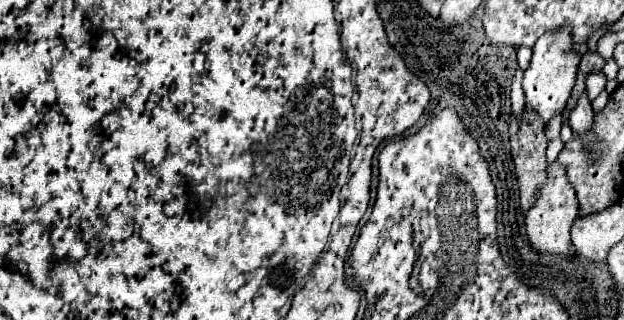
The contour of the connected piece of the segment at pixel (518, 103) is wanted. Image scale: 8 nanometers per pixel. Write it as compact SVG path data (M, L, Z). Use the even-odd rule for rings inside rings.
M517 68L515 76L513 76L513 90L511 90L511 100L513 100L513 114L521 114L523 106L525 106L525 94L523 94L523 70Z

